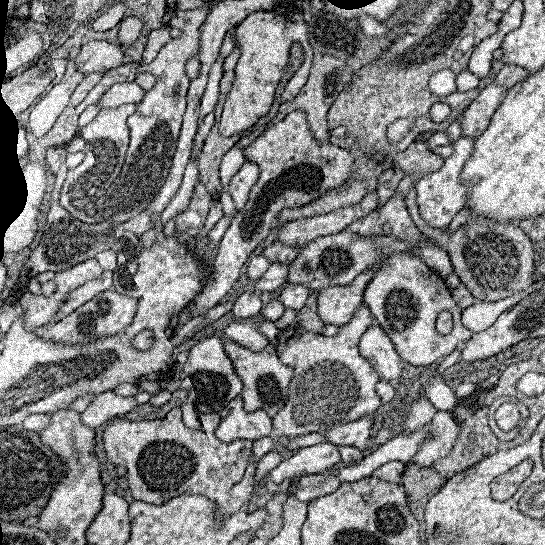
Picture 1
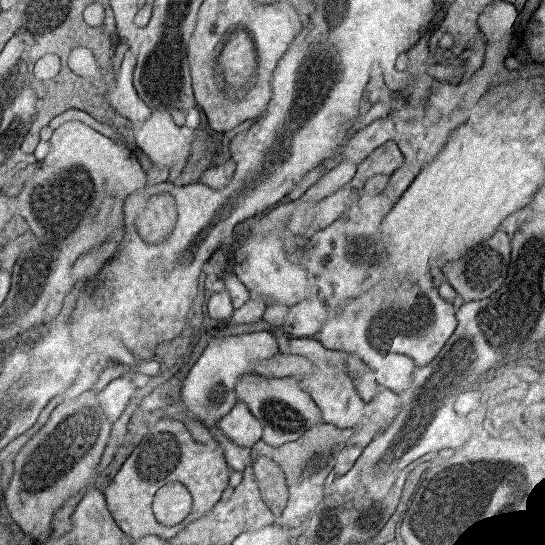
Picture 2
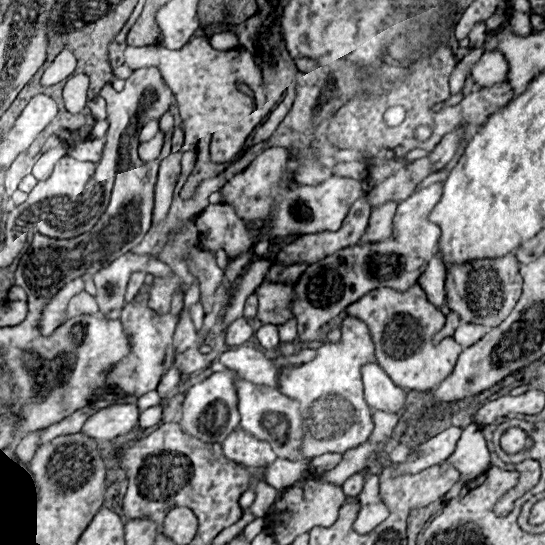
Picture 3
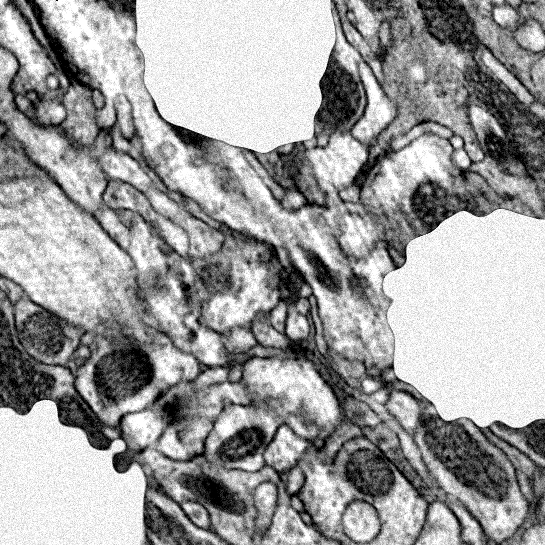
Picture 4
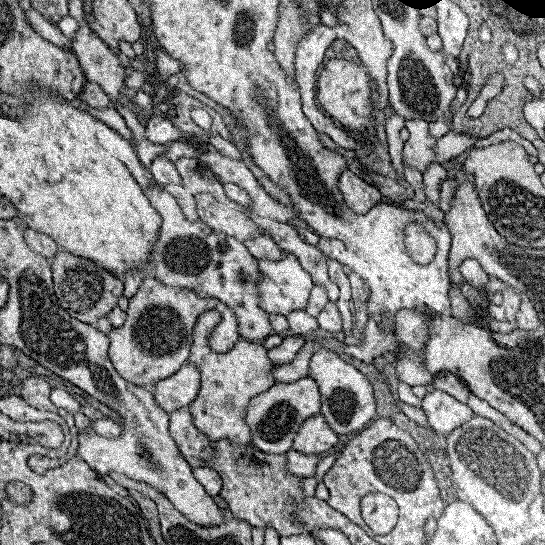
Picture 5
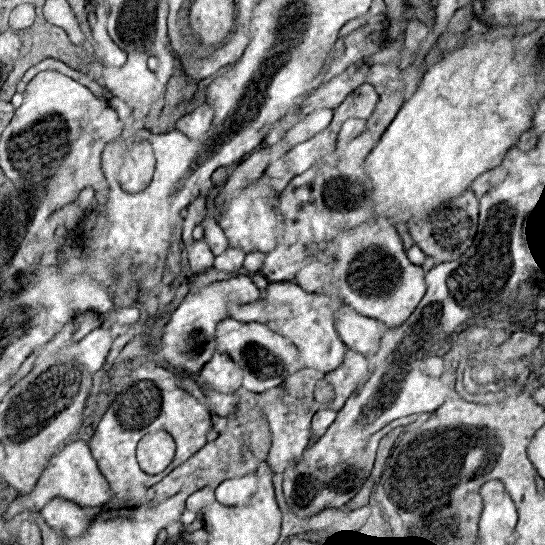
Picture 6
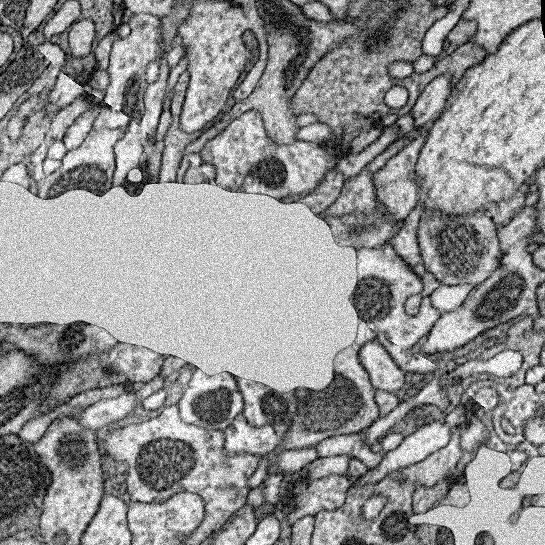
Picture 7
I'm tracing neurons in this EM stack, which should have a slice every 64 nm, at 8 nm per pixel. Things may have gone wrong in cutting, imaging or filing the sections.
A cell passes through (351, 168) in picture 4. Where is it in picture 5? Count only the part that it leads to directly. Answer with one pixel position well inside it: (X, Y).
(420, 150)

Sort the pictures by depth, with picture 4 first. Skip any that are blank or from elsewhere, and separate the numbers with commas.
4, 2, 6, 5, 3, 7, 1

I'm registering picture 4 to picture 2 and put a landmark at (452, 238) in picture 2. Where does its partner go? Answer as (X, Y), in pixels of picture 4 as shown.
(72, 300)

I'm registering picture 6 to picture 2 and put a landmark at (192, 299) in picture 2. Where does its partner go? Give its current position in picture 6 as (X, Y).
(171, 246)

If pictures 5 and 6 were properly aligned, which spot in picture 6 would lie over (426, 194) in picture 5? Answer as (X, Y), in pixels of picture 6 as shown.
(130, 124)

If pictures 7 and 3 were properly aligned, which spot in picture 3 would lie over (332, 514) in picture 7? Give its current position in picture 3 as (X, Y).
(327, 530)

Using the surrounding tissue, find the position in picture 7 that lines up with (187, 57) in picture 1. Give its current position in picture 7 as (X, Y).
(140, 58)

